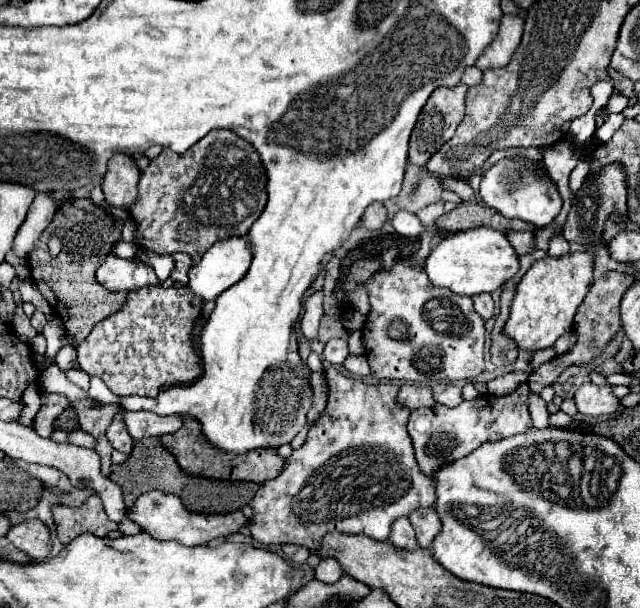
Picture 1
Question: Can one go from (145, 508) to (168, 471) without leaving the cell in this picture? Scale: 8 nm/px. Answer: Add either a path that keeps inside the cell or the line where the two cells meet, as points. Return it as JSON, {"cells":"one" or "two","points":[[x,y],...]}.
{"cells":"two","points":[[127,510],[132,509],[134,503],[137,503],[137,500],[143,494],[151,490],[160,490],[164,491],[164,493],[177,495],[182,502]]}

